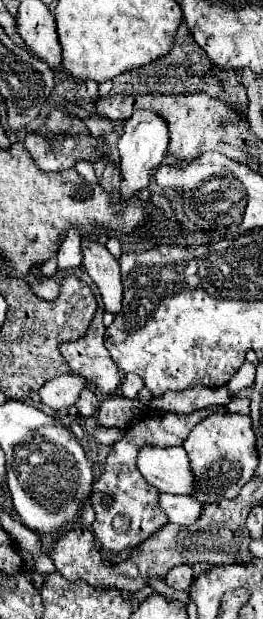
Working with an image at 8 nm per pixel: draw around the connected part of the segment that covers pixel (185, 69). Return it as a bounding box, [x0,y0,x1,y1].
[98,22,246,110]

